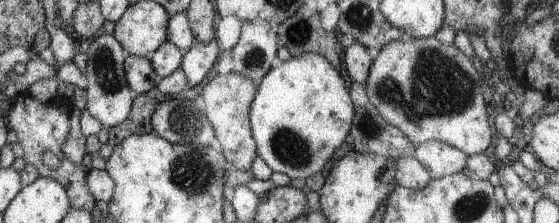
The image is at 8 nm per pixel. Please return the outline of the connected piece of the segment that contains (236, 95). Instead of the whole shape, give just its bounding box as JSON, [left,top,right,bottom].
[201,71,258,170]

